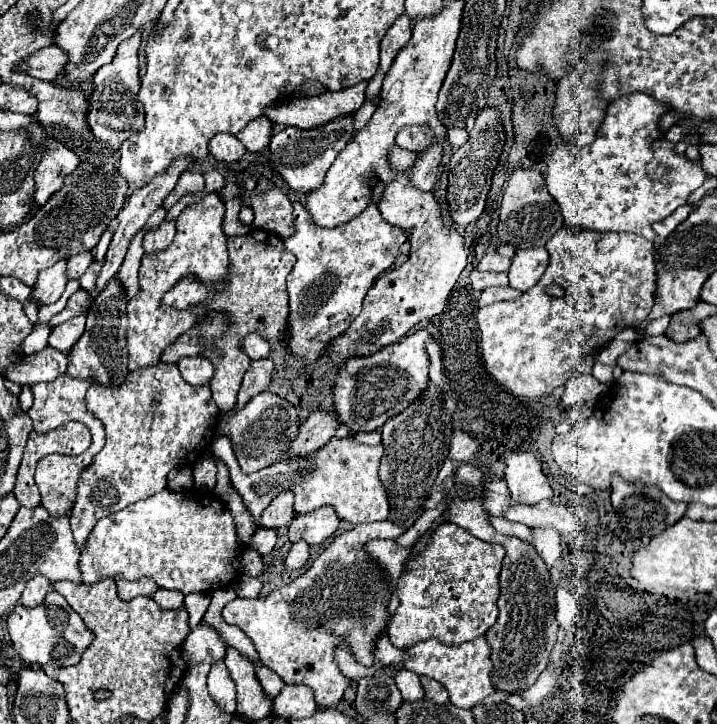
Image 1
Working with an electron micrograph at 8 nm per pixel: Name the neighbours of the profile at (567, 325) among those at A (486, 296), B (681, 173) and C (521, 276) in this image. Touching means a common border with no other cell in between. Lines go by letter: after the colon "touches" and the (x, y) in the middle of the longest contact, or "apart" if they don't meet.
A: touches (499, 301)
B: touches (610, 230)
C: touches (544, 270)

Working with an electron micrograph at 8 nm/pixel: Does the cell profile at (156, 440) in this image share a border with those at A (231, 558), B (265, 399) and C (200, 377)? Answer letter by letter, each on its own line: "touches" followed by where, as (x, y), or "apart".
A: touches (118, 511)
B: touches (216, 424)
C: touches (186, 380)

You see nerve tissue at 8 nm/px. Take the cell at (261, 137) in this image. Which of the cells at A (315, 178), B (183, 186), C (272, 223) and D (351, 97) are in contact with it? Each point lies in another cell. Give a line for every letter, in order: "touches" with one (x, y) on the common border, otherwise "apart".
A: touches (269, 142)
B: apart
C: apart
D: touches (269, 120)

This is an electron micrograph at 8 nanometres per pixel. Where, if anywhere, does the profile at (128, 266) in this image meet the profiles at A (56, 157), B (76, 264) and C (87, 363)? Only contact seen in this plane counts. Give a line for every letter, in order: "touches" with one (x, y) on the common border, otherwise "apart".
A: apart
B: apart
C: touches (122, 288)

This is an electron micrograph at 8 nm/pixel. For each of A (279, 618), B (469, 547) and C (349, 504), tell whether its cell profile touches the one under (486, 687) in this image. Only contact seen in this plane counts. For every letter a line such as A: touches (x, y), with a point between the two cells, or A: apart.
A: touches (403, 657)
B: touches (443, 641)
C: apart

